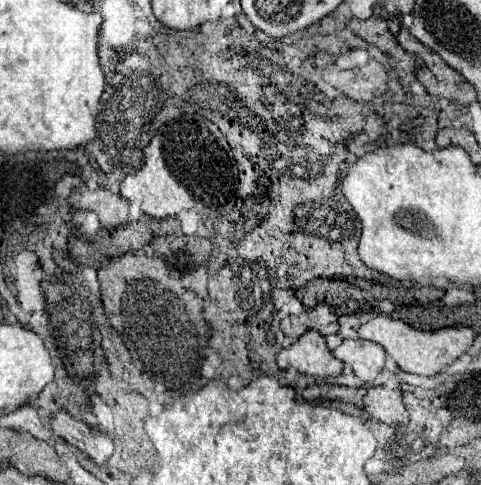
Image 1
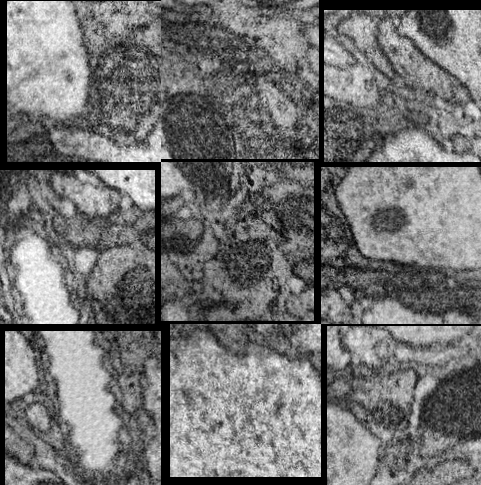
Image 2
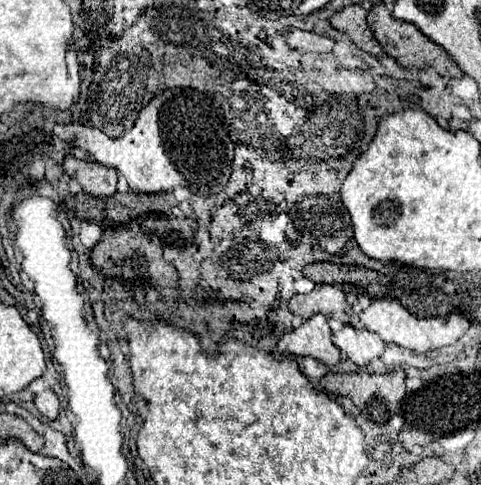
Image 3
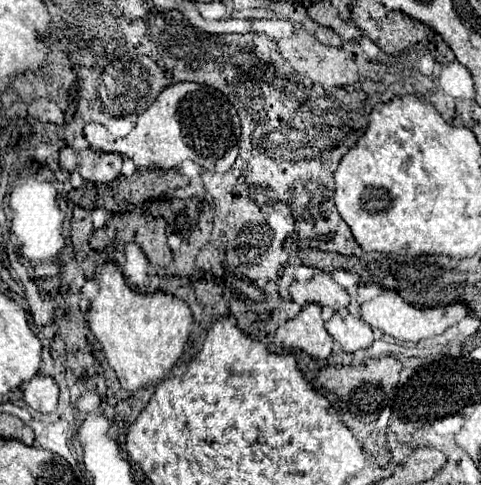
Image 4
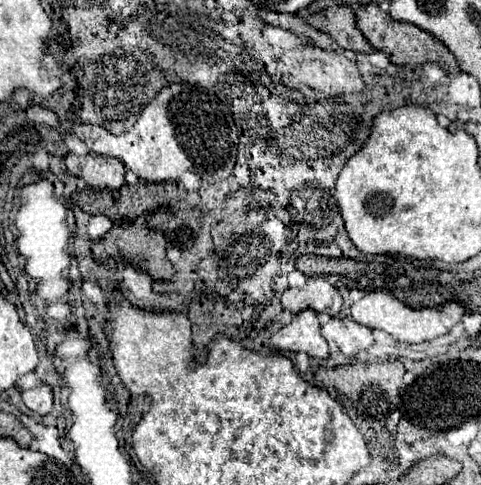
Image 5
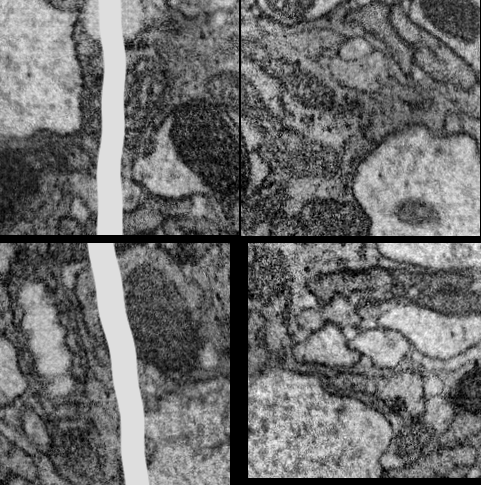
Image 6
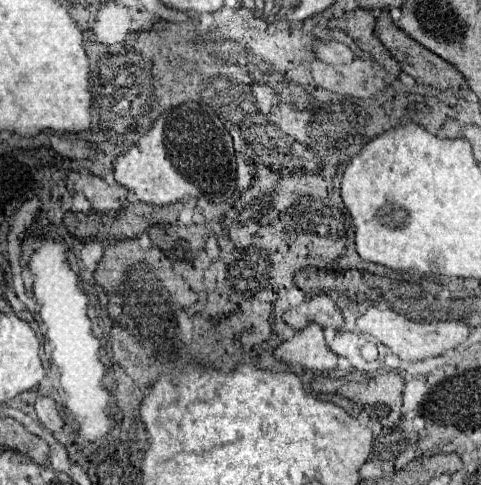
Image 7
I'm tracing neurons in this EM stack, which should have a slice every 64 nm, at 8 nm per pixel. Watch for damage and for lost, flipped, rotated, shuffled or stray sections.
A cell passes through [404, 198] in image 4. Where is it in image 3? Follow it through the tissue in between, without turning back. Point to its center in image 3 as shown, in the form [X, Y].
[417, 197]

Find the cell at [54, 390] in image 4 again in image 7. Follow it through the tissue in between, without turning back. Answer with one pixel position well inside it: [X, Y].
[46, 410]

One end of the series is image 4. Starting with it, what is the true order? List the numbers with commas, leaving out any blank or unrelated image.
4, 5, 3, 2, 7, 6, 1

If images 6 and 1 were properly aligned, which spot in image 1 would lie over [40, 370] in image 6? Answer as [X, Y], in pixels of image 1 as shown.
[62, 359]

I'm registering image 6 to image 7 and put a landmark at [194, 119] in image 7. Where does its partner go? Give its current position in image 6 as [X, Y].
[205, 111]

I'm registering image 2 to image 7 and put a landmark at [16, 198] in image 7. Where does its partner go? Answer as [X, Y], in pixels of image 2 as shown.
[3, 210]

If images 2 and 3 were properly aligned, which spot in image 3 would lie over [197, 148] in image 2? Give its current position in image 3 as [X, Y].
[187, 150]

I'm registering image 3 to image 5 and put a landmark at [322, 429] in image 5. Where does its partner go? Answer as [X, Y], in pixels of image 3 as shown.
[325, 433]

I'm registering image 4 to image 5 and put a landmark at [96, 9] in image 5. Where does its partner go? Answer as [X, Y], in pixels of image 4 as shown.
[104, 10]

